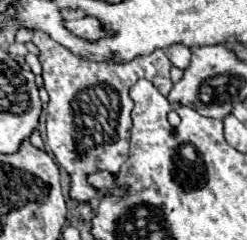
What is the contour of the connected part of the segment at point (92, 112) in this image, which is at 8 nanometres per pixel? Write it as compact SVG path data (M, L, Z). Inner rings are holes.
M33 33L31 39L39 49L39 61L43 67L43 85L49 93L47 107L47 145L53 151L57 163L69 173L71 191L69 197L77 203L89 205L99 199L101 193L87 177L95 171L119 173L119 167L129 157L129 133L131 133L131 111L133 99L129 97L131 85L141 77L151 81L163 95L173 87L167 55L159 49L151 55L137 57L125 65L81 61L81 57L69 53L63 45L57 45L47 33Z

